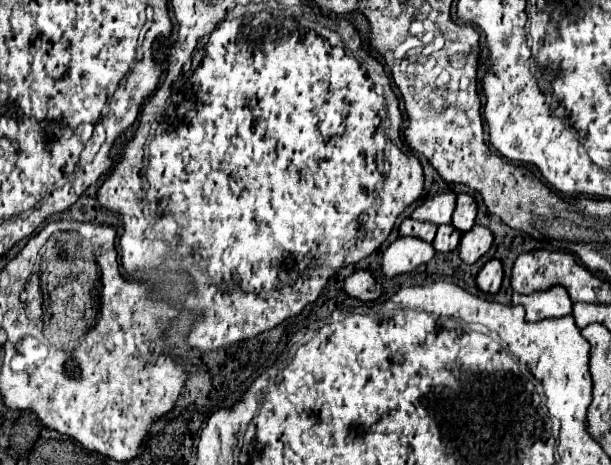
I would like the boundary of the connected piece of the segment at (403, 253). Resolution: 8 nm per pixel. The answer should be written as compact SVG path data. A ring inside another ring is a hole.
M396 238L382 254L380 276L390 280L394 276L412 272L420 264L428 264L434 254L436 252L432 250L432 244L424 244L424 240Z

